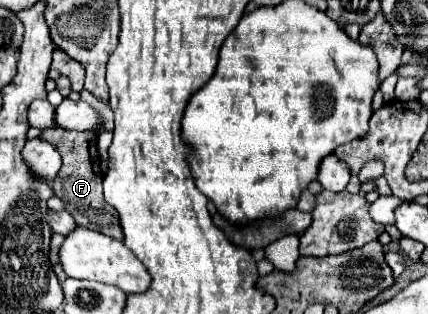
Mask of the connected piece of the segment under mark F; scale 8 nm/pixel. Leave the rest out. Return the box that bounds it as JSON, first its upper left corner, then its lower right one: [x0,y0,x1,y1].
[40,128,122,241]

